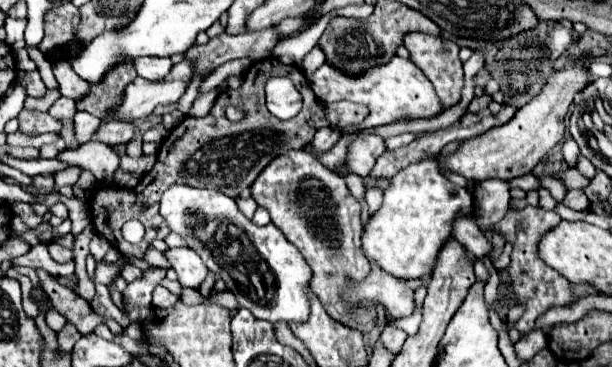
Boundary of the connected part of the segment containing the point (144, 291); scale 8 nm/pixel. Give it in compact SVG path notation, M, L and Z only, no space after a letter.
M152 268L146 270L138 282L132 282L124 290L124 308L132 322L142 322L150 314L152 306L152 290L166 276L166 270Z

